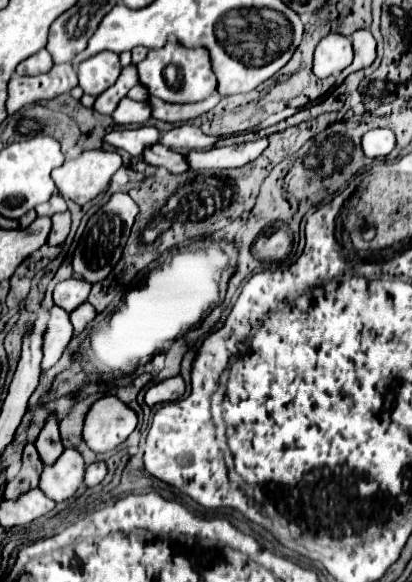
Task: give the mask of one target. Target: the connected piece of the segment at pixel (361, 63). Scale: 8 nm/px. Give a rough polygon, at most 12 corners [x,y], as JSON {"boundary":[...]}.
{"boundary":[[368,29],[352,33],[354,61],[338,77],[366,69],[376,59],[376,41]]}

